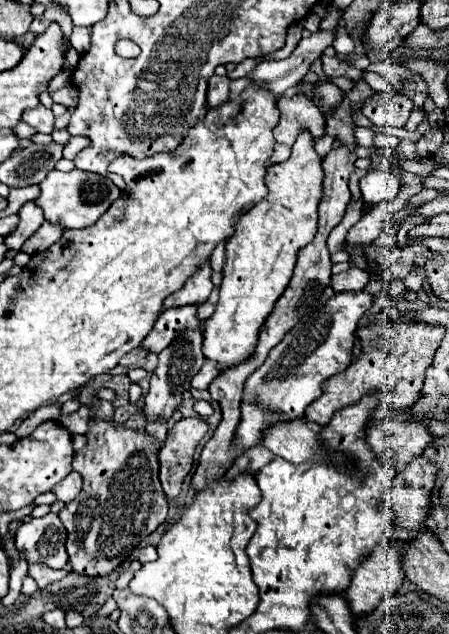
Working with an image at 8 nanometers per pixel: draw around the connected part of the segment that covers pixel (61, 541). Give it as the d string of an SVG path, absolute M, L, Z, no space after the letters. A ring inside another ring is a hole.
M56 514L30 520L16 532L16 546L24 550L28 562L42 562L50 568L64 568L66 554L66 528Z

